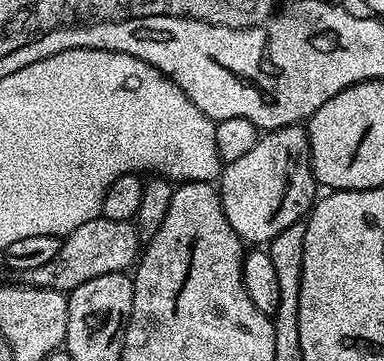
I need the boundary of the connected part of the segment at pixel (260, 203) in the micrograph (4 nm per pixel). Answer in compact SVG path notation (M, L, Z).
M292 123L288 127L263 132L254 149L250 149L250 153L238 157L238 161L223 164L218 190L226 221L230 221L230 229L234 229L234 233L238 233L238 237L243 239L245 244L271 243L274 237L278 237L278 233L282 233L282 229L290 229L290 225L301 222L311 212L318 198L318 184L312 172L307 130L299 123Z

